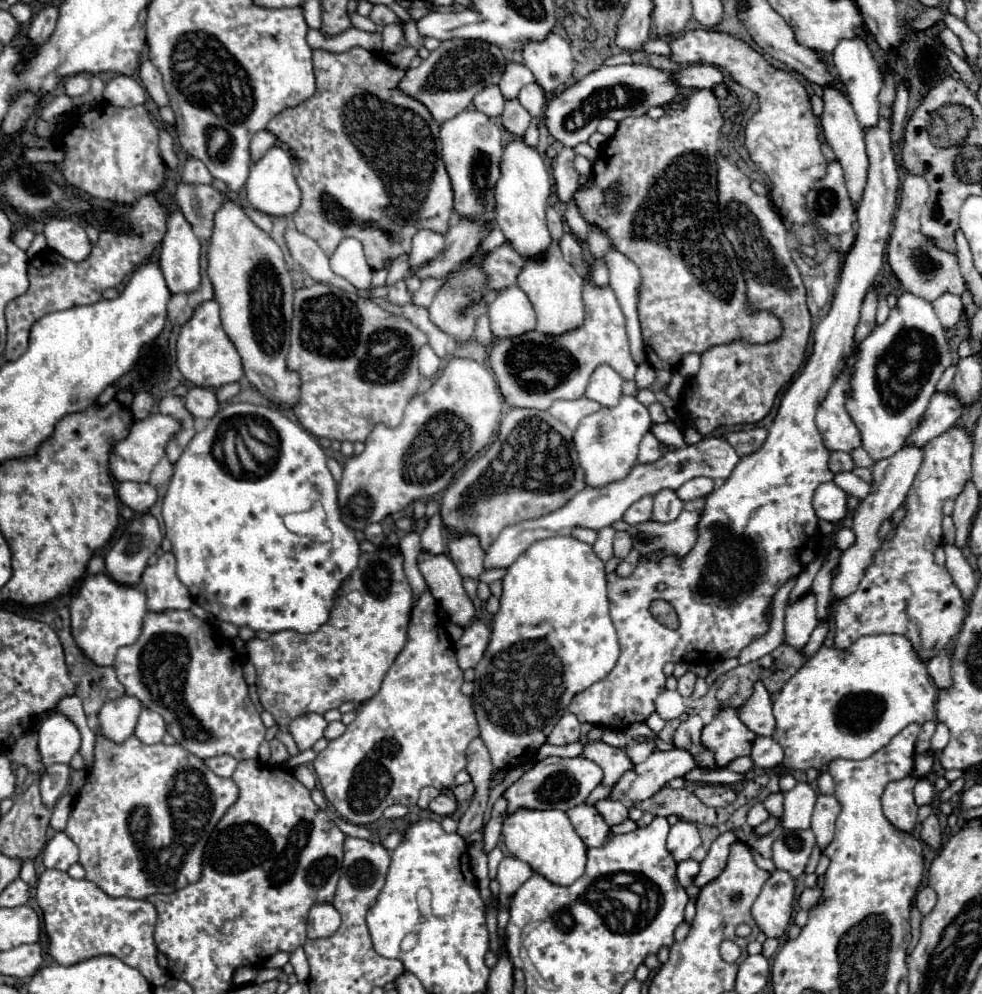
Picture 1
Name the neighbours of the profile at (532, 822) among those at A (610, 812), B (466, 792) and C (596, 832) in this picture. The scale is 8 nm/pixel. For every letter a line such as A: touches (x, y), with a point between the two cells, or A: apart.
A: apart
B: apart
C: touches (575, 830)

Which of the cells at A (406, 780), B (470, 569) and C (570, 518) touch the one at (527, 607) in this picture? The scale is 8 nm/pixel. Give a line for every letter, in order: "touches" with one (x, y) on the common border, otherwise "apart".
A: touches (475, 715)
B: apart
C: touches (535, 542)

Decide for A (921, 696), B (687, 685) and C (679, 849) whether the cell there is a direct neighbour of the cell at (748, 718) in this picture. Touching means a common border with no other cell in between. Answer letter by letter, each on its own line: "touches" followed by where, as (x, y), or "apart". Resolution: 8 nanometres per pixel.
A: touches (774, 718)
B: apart
C: apart

